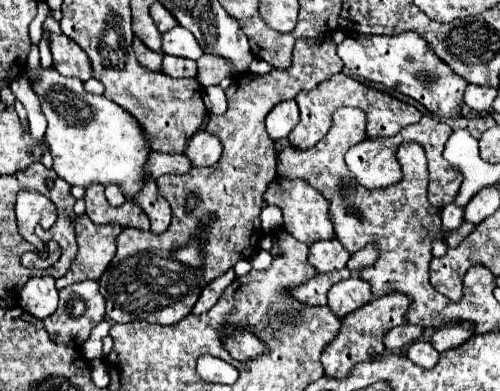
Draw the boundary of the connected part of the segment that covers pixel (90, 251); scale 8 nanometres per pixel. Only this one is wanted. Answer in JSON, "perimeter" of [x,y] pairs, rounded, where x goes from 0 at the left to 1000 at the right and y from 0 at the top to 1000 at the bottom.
{"perimeter":[[[174,547],[158,552],[150,568],[154,598],[154,655],[126,711],[114,716],[114,737],[130,737],[166,716],[194,716],[214,675],[230,655],[230,609],[246,583],[234,573],[194,578],[178,563]]]}

